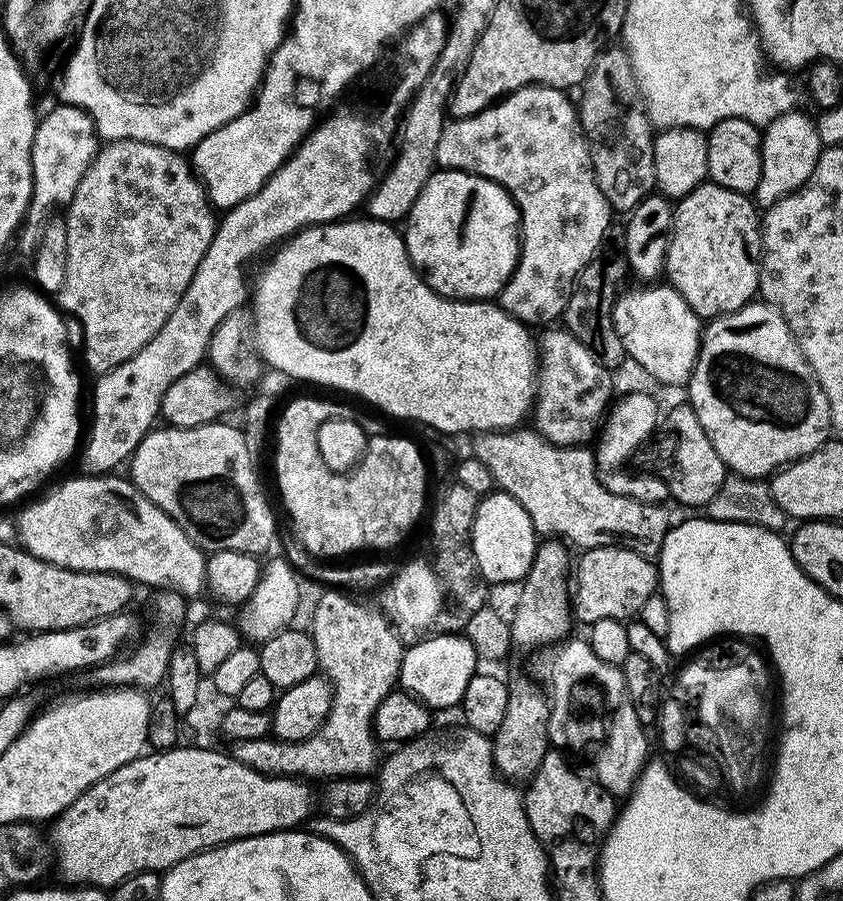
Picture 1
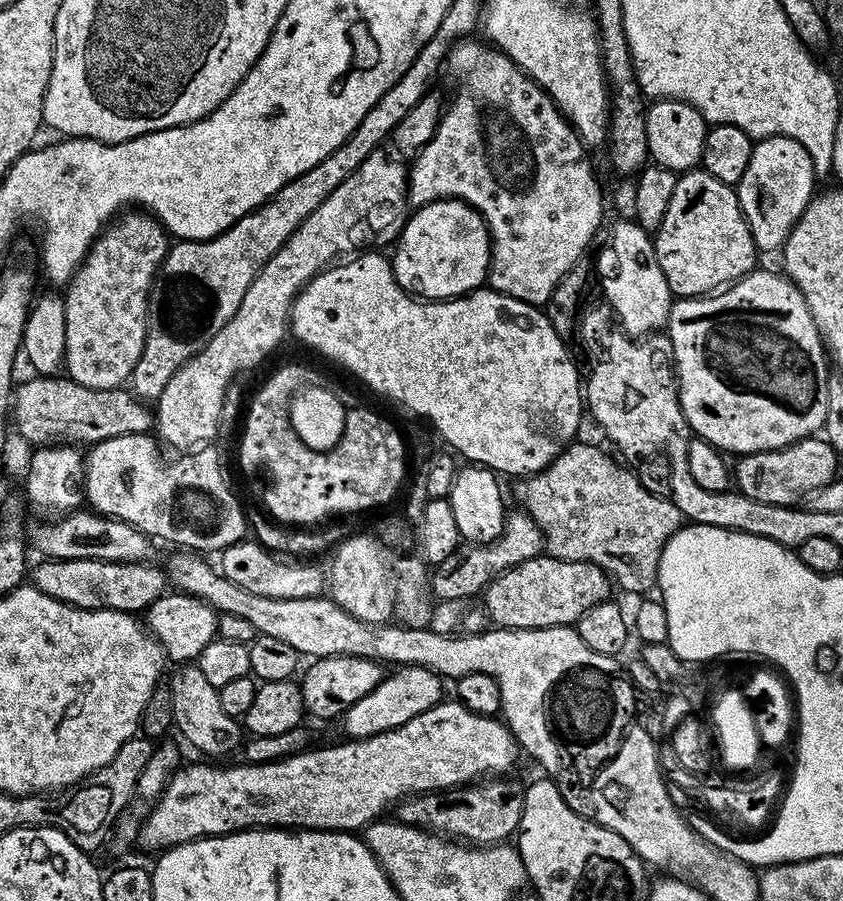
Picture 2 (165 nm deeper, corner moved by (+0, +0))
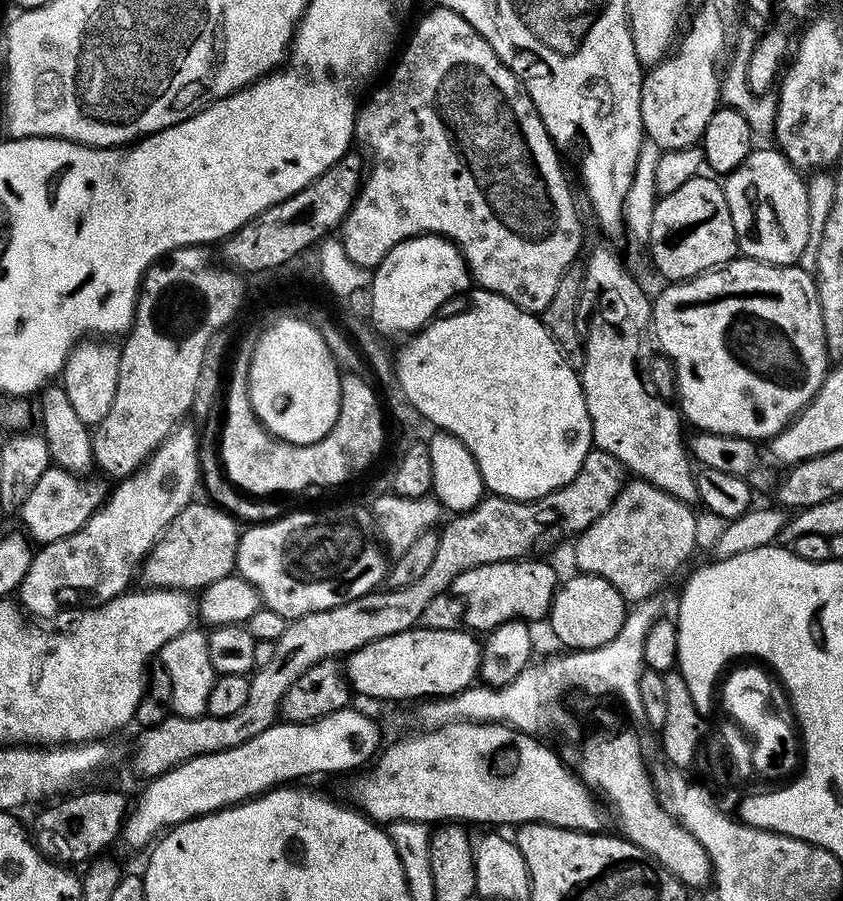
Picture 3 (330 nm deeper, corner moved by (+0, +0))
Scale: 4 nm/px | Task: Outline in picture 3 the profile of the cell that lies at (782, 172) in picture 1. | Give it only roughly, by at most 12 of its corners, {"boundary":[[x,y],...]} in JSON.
{"boundary":[[775,147],[723,177],[737,249],[792,266],[809,185]]}

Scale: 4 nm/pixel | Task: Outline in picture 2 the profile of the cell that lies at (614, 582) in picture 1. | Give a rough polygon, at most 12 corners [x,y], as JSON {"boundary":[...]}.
{"boundary":[[547,554],[482,593],[497,628],[575,625],[609,599],[590,562]]}

